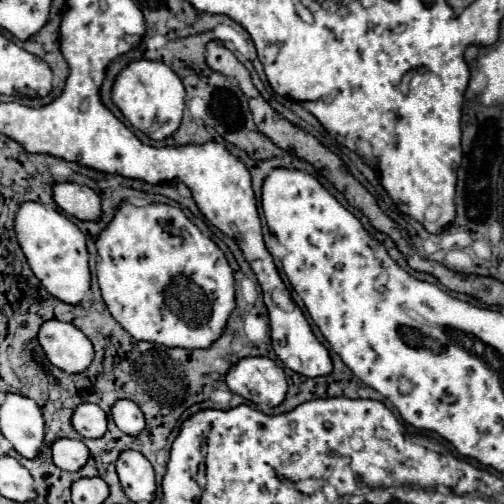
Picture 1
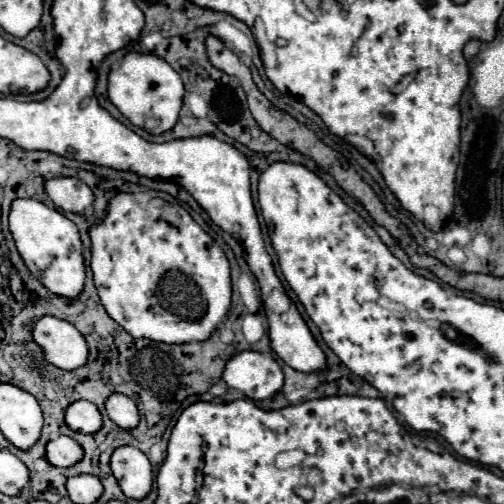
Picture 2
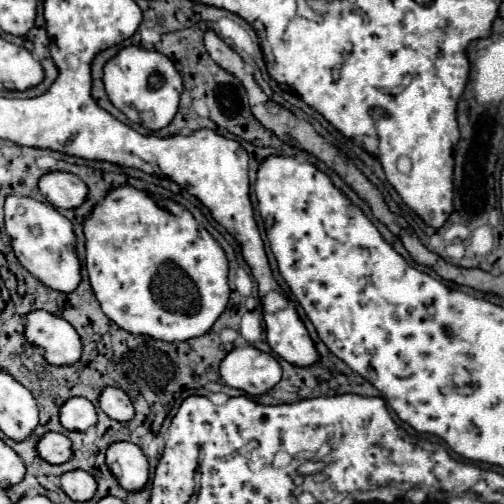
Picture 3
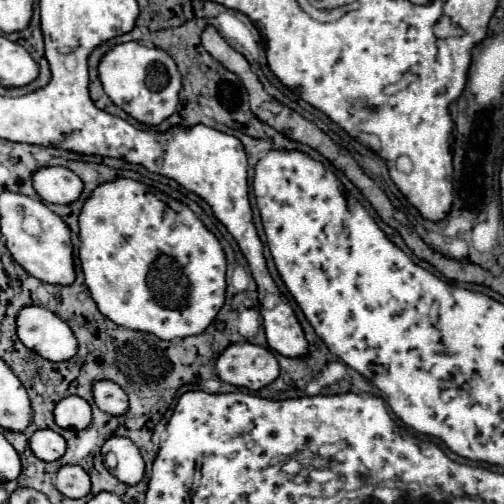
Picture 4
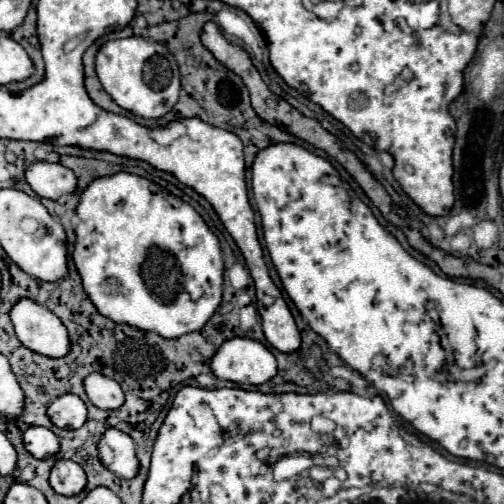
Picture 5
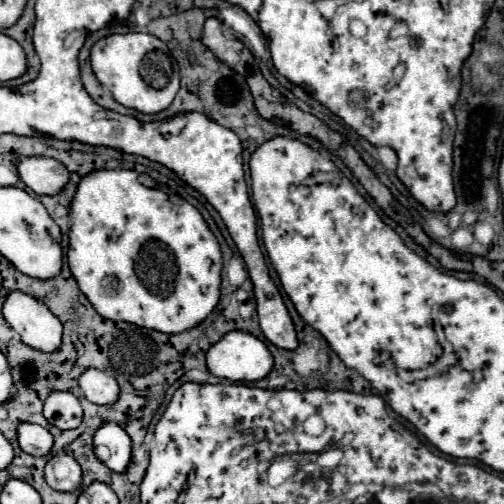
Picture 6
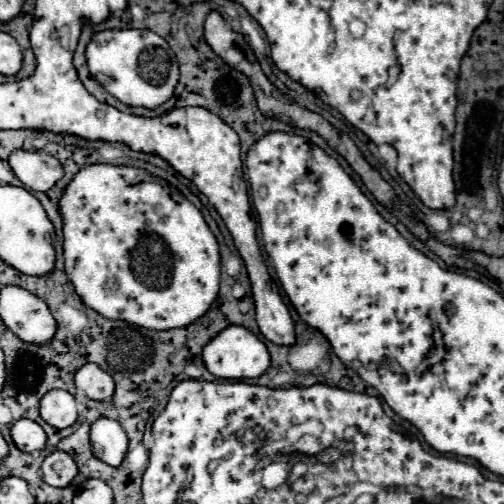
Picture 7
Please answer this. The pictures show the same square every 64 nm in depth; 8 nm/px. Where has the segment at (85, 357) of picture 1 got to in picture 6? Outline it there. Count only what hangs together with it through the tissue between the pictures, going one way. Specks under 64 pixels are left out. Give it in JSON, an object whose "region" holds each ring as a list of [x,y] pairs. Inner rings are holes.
{"region":[[[10,292],[2,314],[22,342],[40,352],[56,352],[62,346],[62,322],[36,298]]]}

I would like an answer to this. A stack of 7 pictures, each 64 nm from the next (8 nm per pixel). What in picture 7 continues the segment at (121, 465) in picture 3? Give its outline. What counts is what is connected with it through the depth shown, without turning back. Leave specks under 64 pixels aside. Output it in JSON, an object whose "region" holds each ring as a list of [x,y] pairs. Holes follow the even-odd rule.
{"region":[[[100,418],[90,428],[92,452],[110,466],[120,466],[128,452],[128,436],[116,420]]]}

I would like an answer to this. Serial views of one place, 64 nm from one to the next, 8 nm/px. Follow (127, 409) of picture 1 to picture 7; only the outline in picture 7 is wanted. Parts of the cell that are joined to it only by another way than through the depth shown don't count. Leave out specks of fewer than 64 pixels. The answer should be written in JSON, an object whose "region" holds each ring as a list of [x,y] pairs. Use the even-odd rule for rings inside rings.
{"region":[[[84,364],[76,372],[76,388],[82,390],[90,400],[106,402],[114,396],[114,378],[100,370],[96,364]]]}

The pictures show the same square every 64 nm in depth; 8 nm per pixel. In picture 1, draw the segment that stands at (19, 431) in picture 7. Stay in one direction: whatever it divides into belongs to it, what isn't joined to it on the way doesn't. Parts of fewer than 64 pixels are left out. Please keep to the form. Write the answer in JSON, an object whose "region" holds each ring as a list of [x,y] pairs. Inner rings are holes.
{"region":[[[64,438],[52,444],[52,458],[60,470],[78,472],[88,462],[90,456],[88,456],[88,446],[82,440]]]}

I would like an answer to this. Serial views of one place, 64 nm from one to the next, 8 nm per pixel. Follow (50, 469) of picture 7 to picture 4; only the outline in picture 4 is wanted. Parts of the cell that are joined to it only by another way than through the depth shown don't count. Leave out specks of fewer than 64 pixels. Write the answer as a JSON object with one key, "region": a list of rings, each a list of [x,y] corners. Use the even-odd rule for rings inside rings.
{"region":[[[64,466],[56,474],[56,488],[68,498],[84,498],[90,486],[90,476],[80,466]]]}

